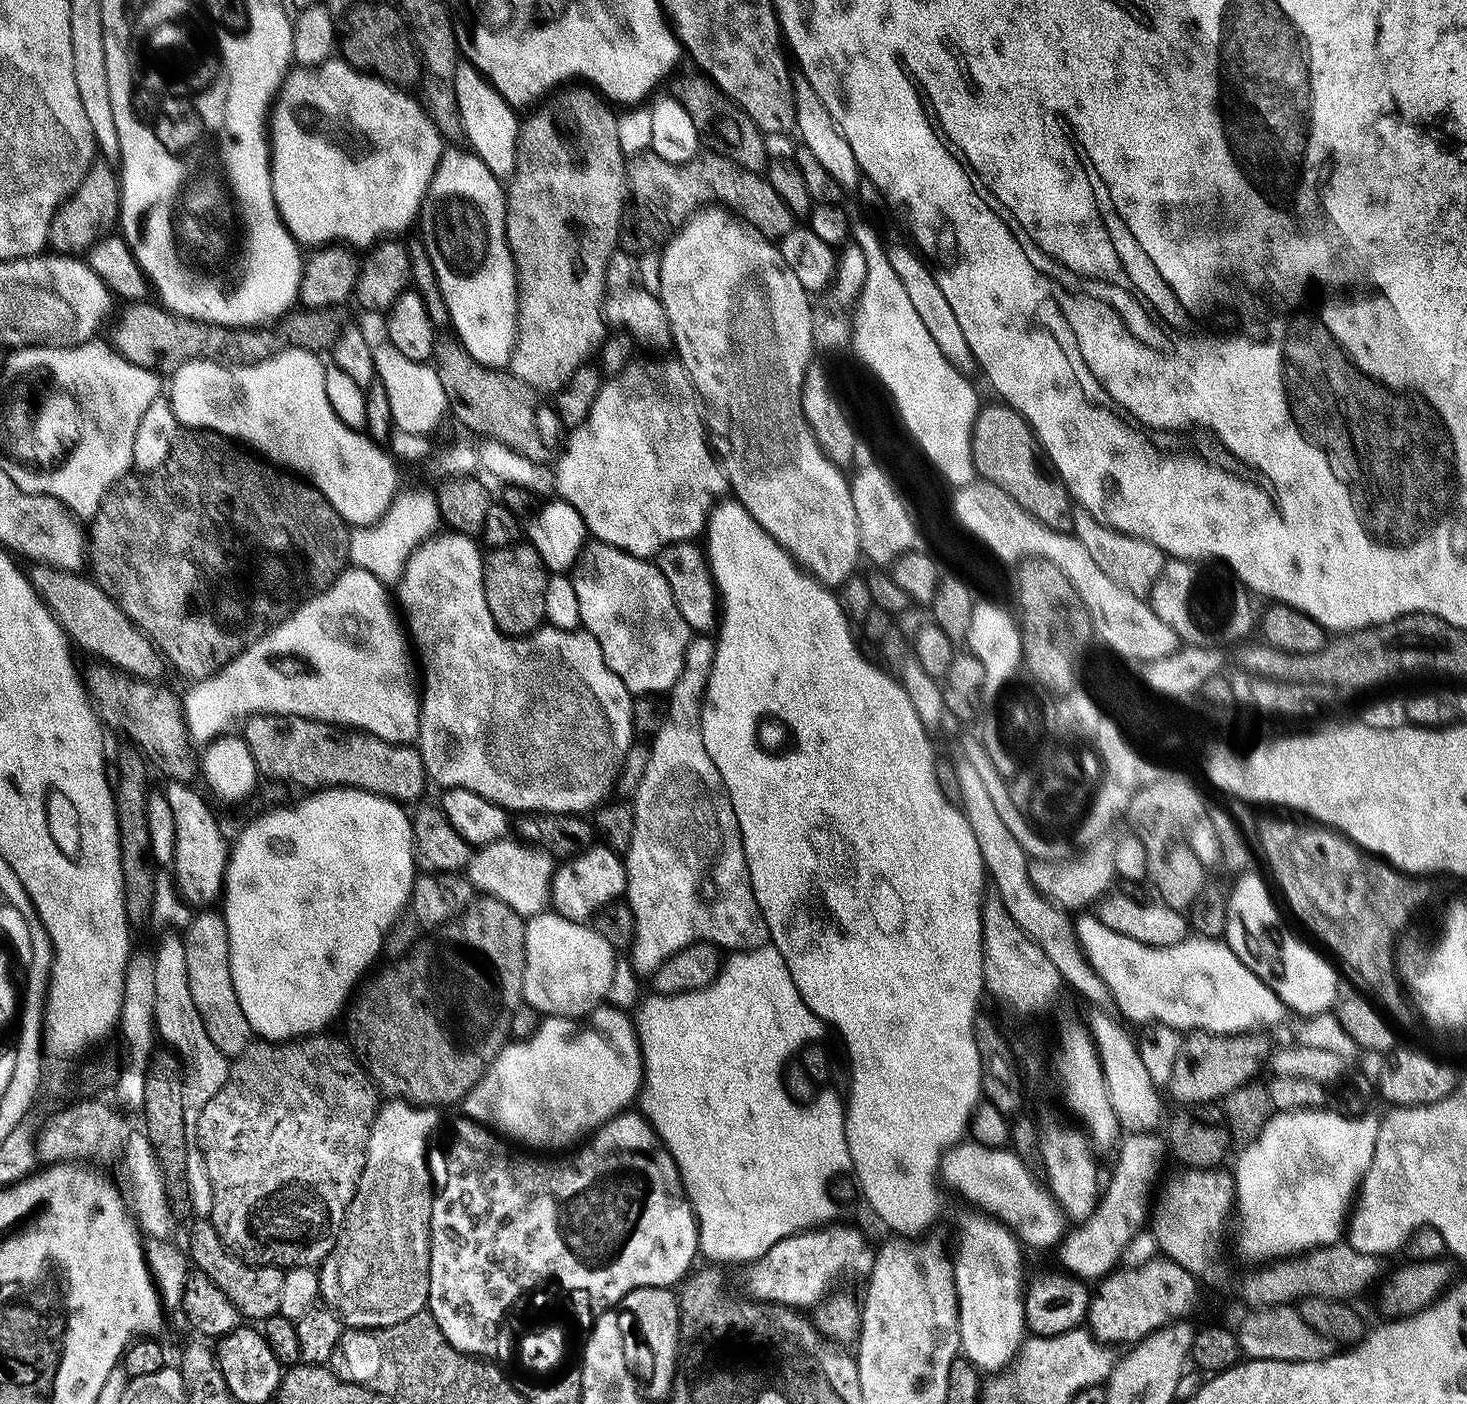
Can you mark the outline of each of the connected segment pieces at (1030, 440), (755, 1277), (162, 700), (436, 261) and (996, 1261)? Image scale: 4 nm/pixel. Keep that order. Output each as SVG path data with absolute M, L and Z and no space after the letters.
M1007 406L999 407L981 407L976 414L976 422L972 425L972 460L976 463L977 473L984 474L989 468L992 471L991 483L1006 490L1006 494L1010 494L1010 498L1018 502L1022 510L1026 510L1026 514L1030 514L1050 530L1071 533L1074 501L1067 488L1046 467L1036 436L1024 423L1019 412Z
M832 1222L827 1226L796 1232L774 1242L774 1246L770 1246L762 1258L751 1261L743 1269L744 1288L748 1291L745 1293L754 1300L808 1310L829 1295L833 1287L831 1284L843 1272L853 1272L860 1278L867 1277L872 1270L873 1245L868 1245L867 1238L858 1229L840 1223Z
M103 662L97 663L97 668L92 668L83 673L82 679L88 689L88 695L100 714L100 719L109 729L117 728L125 732L133 740L135 747L139 749L145 760L153 769L165 772L172 780L191 781L192 768L194 772L194 756L192 760L193 745L190 743L188 723L184 721L184 706L179 695L175 696L168 688L159 688L148 680L137 680L122 672L118 668L111 667Z
M449 147L440 157L440 165L424 195L418 228L420 224L424 231L424 249L436 271L436 281L448 308L455 339L478 362L491 368L507 369L512 362L512 348L516 345L516 264L512 261L508 231L504 228L506 192L501 181L490 174L475 152L461 148Z
M983 1214L972 1215L976 1216L964 1216L960 1220L960 1237L952 1260L960 1315L960 1346L963 1355L981 1373L996 1374L1017 1359L1026 1339L1022 1245L999 1220Z

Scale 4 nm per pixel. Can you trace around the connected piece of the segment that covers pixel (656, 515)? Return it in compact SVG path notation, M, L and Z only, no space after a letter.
M633 362L621 372L615 373L611 378L606 379L599 385L599 392L592 403L592 408L588 412L585 420L576 428L567 433L568 441L564 444L564 453L560 457L557 455L556 472L554 468L554 488L560 491L559 499L564 504L574 507L578 514L582 516L587 531L591 533L597 541L613 544L615 548L621 548L629 556L637 558L655 557L664 551L670 544L691 541L692 536L696 536L705 531L708 514L712 511L721 495L722 488L722 468L706 439L706 428L702 423L702 412L698 407L698 397L692 386L692 379L688 376L688 371L683 364L673 362L673 364L639 364Z

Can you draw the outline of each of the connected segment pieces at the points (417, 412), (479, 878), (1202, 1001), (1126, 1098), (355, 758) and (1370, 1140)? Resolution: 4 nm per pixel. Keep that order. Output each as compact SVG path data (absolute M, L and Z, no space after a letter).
M385 343L382 356L382 379L386 386L386 398L390 398L390 414L396 428L419 436L431 433L431 428L449 411L446 390L438 382L438 374L431 363L419 364L406 354L398 354L394 345Z
M505 838L484 848L476 848L468 860L466 875L477 893L506 902L506 906L527 918L537 916L549 907L553 871L554 860L547 852L519 839Z
M1077 915L1074 920L1080 951L1104 980L1111 1003L1120 1007L1119 1015L1125 1021L1133 1020L1139 1026L1155 1022L1177 1030L1213 1032L1215 1036L1269 1030L1283 1022L1284 1003L1237 958L1223 939L1192 934L1174 946L1155 948L1110 930L1099 915L1086 915Z
M1092 1010L1088 1020L1086 1019L1086 1027L1096 1044L1096 1053L1106 1078L1110 1106L1114 1106L1114 1114L1120 1120L1121 1129L1128 1132L1151 1132L1159 1129L1160 1124L1160 1096L1156 1093L1159 1091L1142 1064L1134 1036L1123 1028L1125 1025L1115 1015L1113 1016L1107 1016L1104 1010Z
M261 714L259 716L247 717L246 723L243 725L242 738L246 742L246 746L250 750L250 754L256 763L256 771L261 777L269 776L272 780L289 780L292 784L301 784L302 787L308 788L304 790L323 790L325 788L361 788L363 792L374 792L378 796L386 796L390 800L397 802L405 802L404 800L416 800L424 792L424 787L429 787L430 781L428 772L424 768L424 763L420 757L419 751L415 747L407 744L392 744L388 740L383 740L377 736L372 736L369 732L361 732L343 726L334 724L326 724L322 720L307 720L305 716L274 716L271 714Z
M1335 1110L1281 1112L1267 1120L1260 1136L1243 1145L1244 1153L1237 1155L1234 1167L1234 1216L1240 1219L1236 1244L1241 1254L1248 1260L1271 1262L1310 1248L1337 1243L1345 1231L1350 1205L1374 1158L1379 1129L1380 1120L1372 1114L1345 1116Z

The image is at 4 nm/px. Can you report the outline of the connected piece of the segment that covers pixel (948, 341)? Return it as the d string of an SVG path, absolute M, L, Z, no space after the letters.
M896 244L893 248L887 249L888 261L894 268L894 274L898 274L902 287L905 288L906 294L914 306L914 311L918 313L918 318L922 318L926 330L930 330L930 338L934 338L934 342L938 342L938 350L942 350L942 354L946 354L948 361L959 372L975 373L977 371L976 359L972 356L966 336L962 334L962 328L958 326L958 320L954 318L954 310L950 310L950 302L946 302L946 294L942 294L936 277L932 275L931 267L911 247L908 248Z

